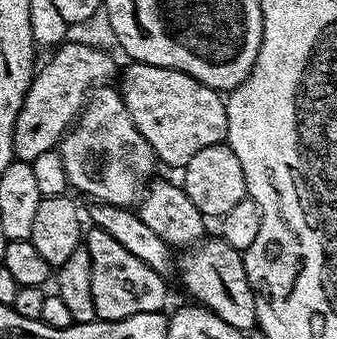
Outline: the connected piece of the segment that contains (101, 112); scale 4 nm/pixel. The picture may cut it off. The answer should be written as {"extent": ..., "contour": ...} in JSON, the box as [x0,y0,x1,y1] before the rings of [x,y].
{"extent":[57,86,156,209],"contour":[[[99,86],[91,91],[86,107],[78,115],[76,123],[70,131],[62,137],[62,143],[57,151],[64,162],[64,170],[70,179],[69,187],[86,196],[91,196],[91,201],[103,204],[114,204],[118,208],[129,209],[139,199],[144,185],[155,175],[154,164],[156,157],[152,146],[136,130],[132,122],[132,114],[128,114],[128,106],[122,100],[122,93],[114,86]]]}

